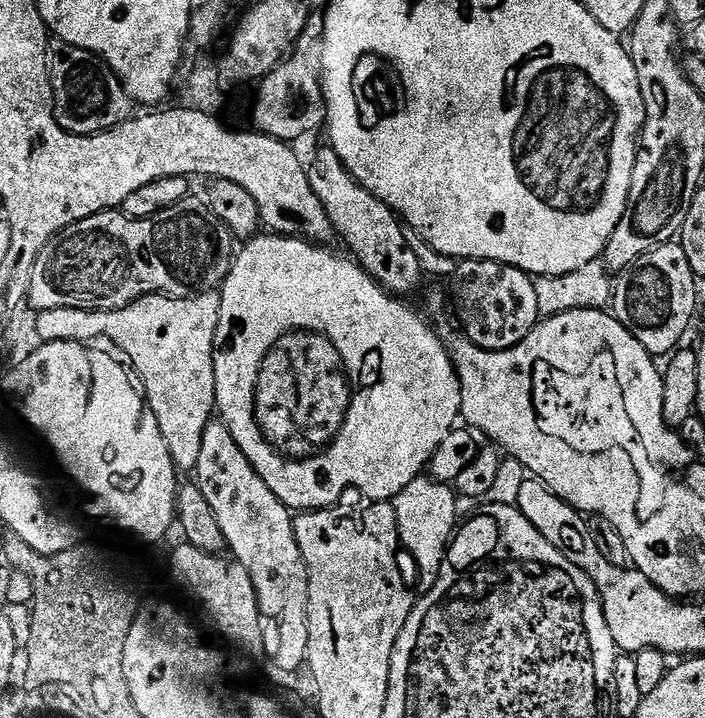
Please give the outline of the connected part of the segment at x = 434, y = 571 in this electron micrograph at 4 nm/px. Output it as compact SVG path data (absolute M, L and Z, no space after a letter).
M424 474L410 482L410 486L406 486L406 490L402 490L390 502L398 522L398 534L403 551L407 555L409 552L420 567L421 589L427 590L434 586L444 557L448 555L453 535L458 527L456 502L458 496L447 483L441 483Z

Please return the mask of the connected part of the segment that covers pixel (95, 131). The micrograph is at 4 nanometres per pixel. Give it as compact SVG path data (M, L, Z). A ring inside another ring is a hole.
M56 40L48 50L48 79L52 84L50 91L50 107L52 117L58 122L62 130L69 132L71 136L99 136L101 132L111 132L119 124L124 123L133 115L133 101L123 84L112 73L112 69L104 63L100 57L84 48L68 44L64 40Z

